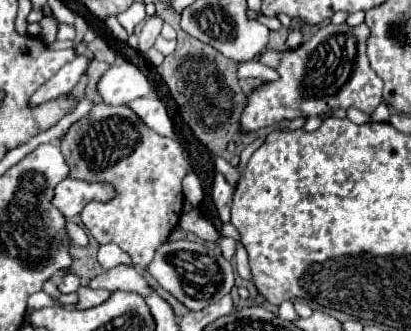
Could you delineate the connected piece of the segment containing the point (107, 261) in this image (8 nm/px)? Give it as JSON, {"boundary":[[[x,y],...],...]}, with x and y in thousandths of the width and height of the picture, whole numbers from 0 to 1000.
{"boundary":[[[275,734],[251,740],[251,746],[241,752],[236,789],[241,789],[241,801],[246,801],[255,819],[260,819],[260,813],[270,813],[270,807],[280,807],[280,801],[290,801],[290,795],[319,795],[314,770],[309,770],[309,764],[299,764],[290,746],[280,746]]]}

